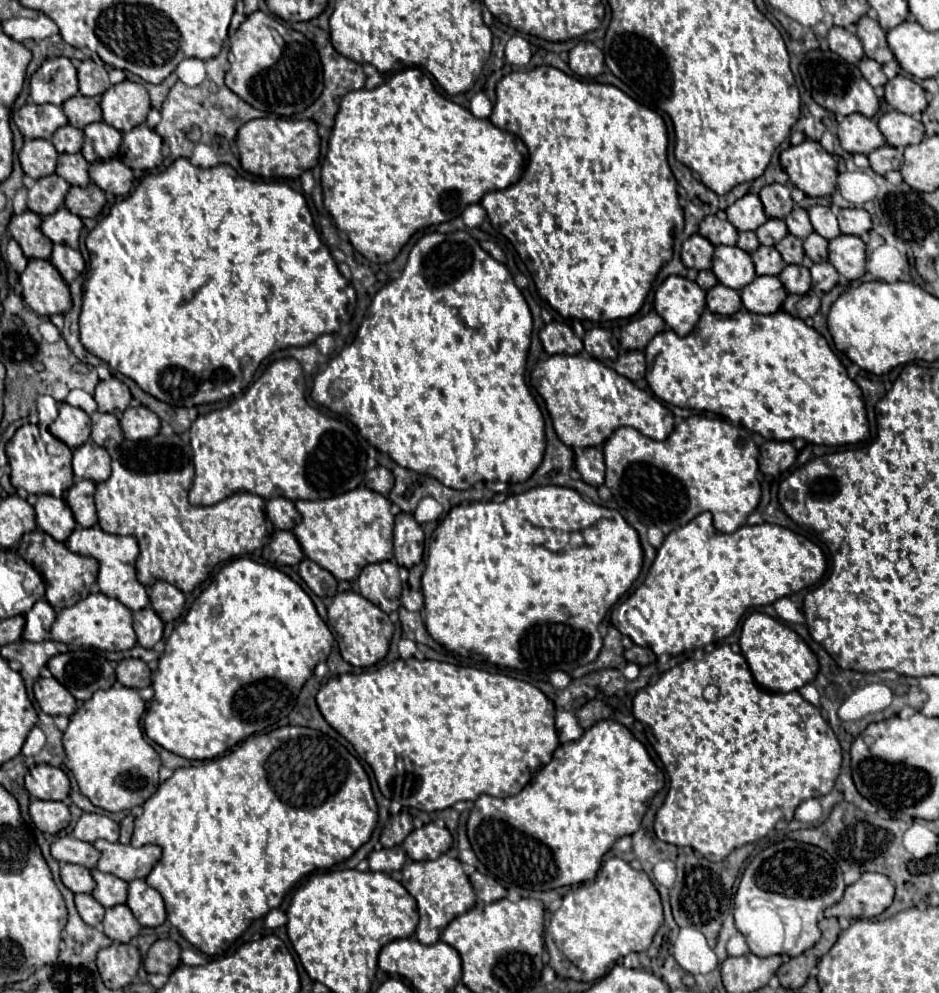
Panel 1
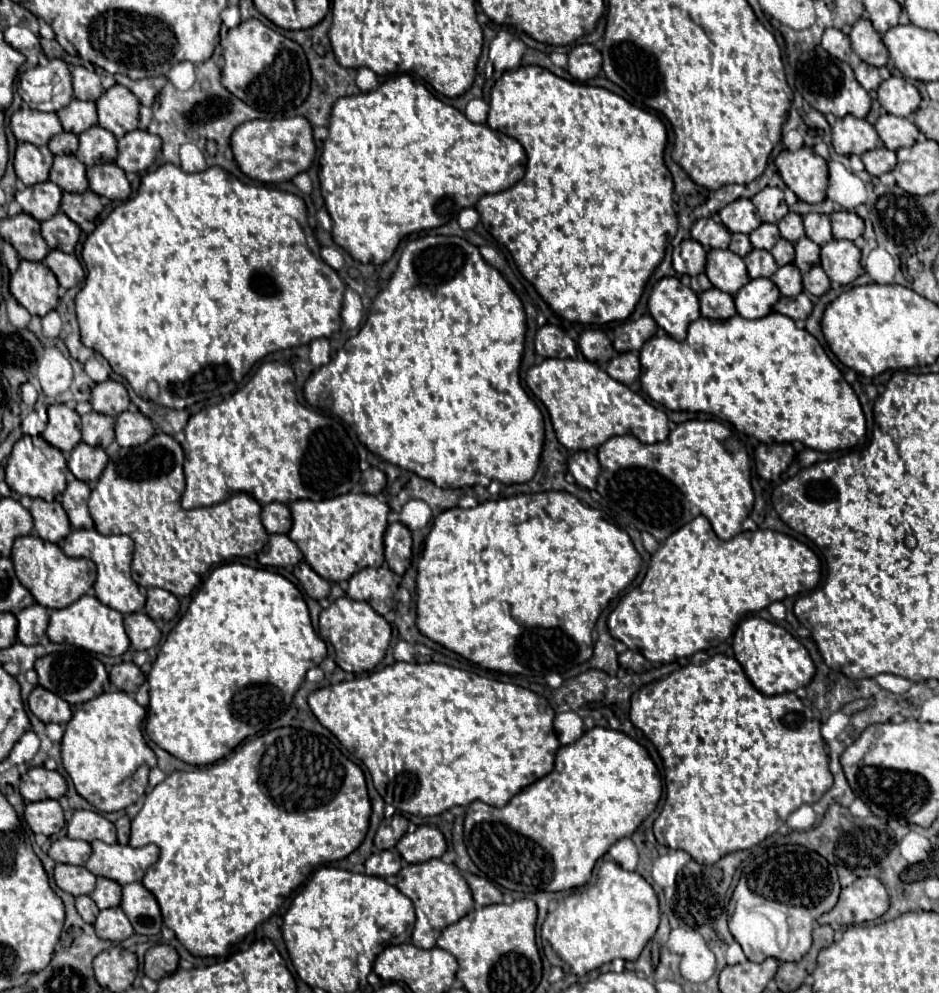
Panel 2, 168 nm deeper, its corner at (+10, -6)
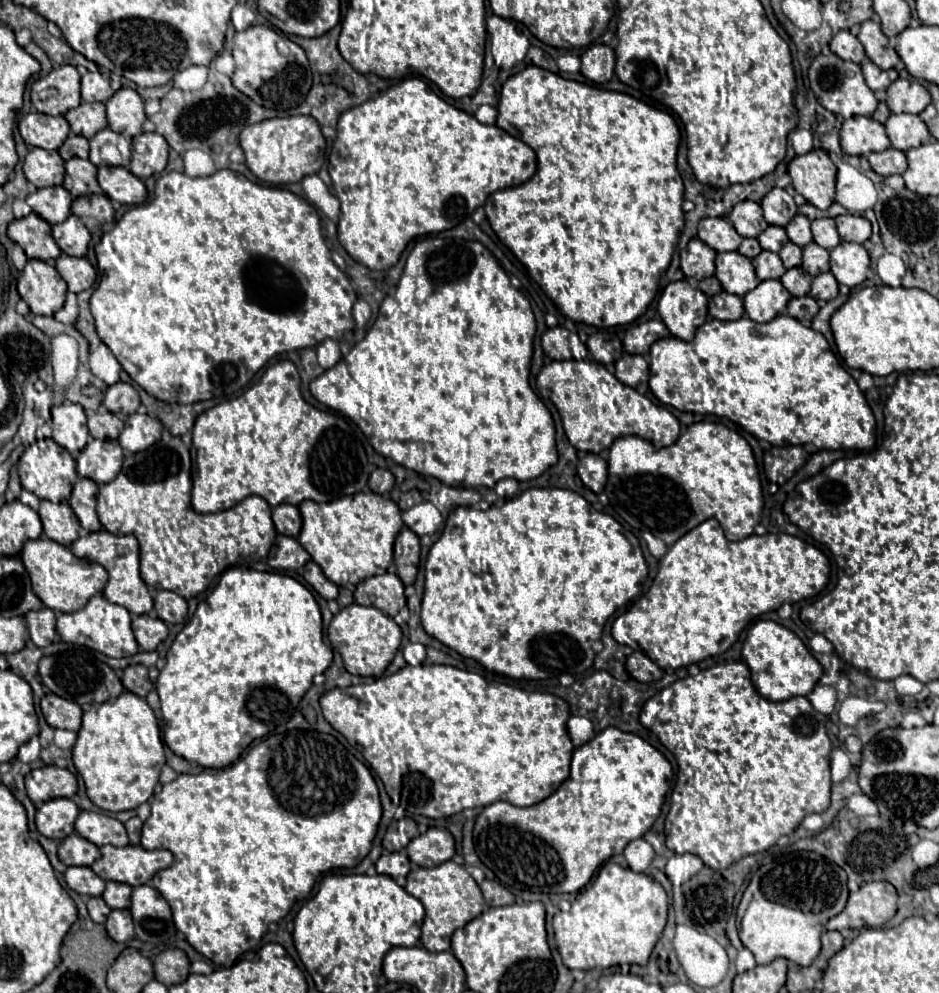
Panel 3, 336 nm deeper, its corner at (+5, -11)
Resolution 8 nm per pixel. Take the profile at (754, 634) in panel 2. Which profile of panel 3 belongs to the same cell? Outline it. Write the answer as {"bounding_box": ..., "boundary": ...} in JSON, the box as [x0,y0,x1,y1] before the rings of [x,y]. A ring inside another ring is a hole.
{"bounding_box":[743,619,823,702],"boundary":[[[758,619],[750,626],[743,642],[743,660],[751,670],[751,680],[759,694],[773,702],[809,694],[823,674],[821,664],[811,656],[807,646],[789,628],[773,620]]]}

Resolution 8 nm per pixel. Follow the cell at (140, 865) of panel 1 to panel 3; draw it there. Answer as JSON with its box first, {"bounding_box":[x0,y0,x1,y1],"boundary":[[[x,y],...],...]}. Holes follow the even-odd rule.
{"bounding_box":[91,846,173,886],"boundary":[[[101,846],[101,858],[91,864],[91,870],[103,880],[115,880],[129,886],[147,884],[155,872],[173,862],[167,850],[145,850],[141,846]]]}

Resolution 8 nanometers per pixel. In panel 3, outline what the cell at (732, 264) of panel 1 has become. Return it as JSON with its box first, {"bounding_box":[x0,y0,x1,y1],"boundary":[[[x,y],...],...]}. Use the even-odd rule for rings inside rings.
{"bounding_box":[715,252,759,298],"boundary":[[[739,252],[717,254],[715,266],[717,266],[715,276],[721,282],[723,290],[729,294],[743,298],[749,290],[753,290],[759,284],[751,260]]]}

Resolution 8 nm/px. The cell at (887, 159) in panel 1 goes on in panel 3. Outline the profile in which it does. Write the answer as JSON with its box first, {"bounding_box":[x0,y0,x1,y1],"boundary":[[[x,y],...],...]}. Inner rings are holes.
{"bounding_box":[867,148,907,176],"boundary":[[[887,148],[883,152],[873,152],[867,156],[871,168],[881,174],[881,176],[891,176],[891,174],[903,174],[907,170],[907,160],[905,152]]]}

